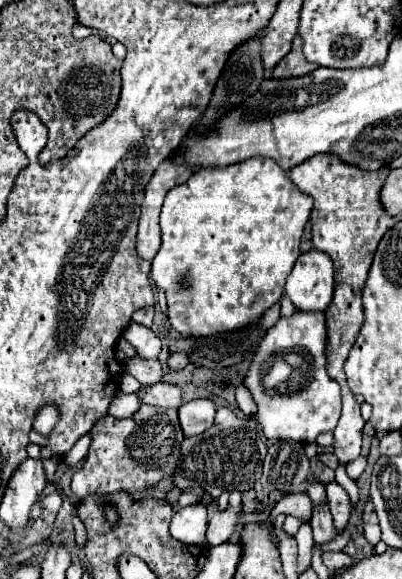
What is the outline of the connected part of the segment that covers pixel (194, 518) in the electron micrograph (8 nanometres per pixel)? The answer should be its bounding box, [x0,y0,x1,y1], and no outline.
[171,504,207,546]

